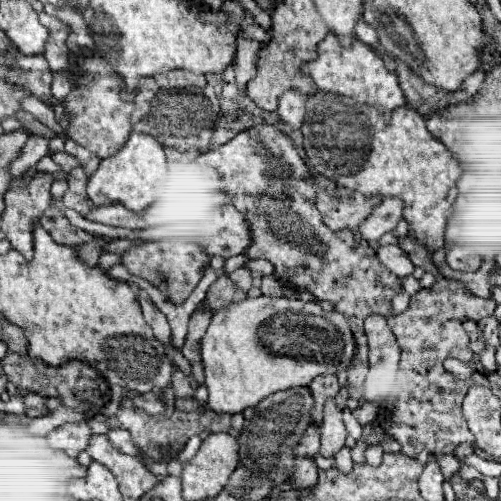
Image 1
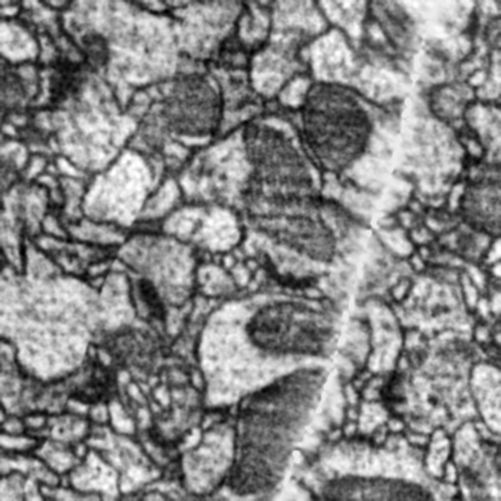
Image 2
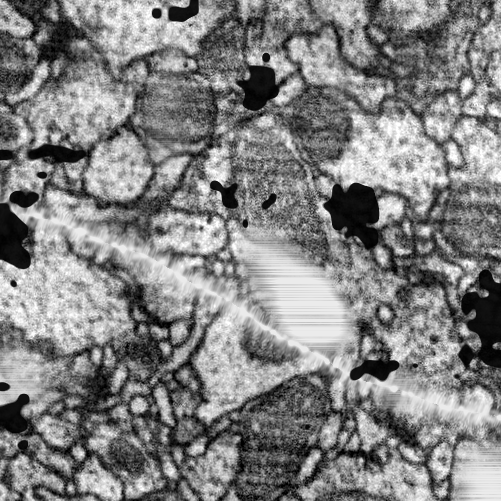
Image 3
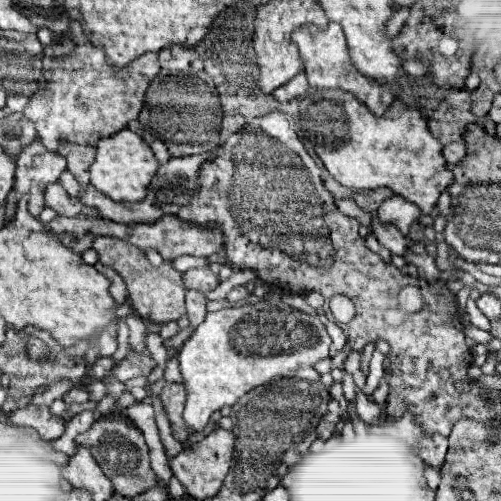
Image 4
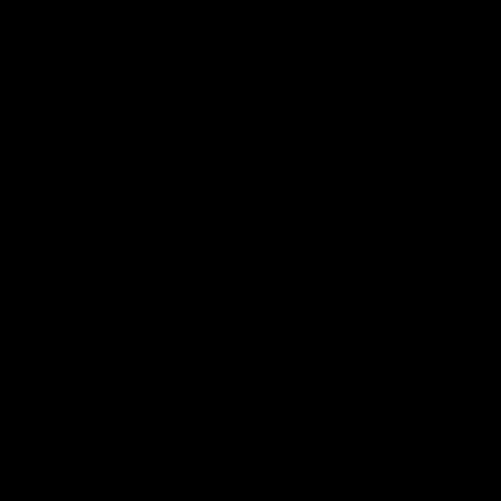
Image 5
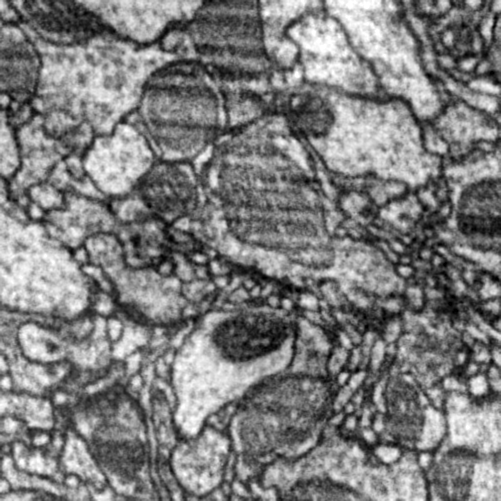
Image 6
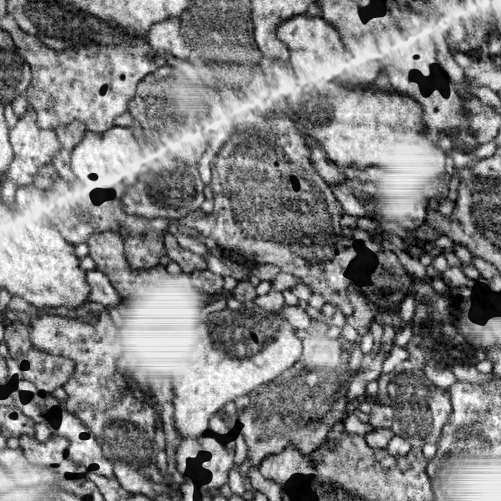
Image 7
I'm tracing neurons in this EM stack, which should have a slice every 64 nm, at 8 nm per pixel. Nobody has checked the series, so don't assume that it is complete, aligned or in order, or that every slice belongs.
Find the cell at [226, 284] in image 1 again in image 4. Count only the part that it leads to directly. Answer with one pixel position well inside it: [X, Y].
[203, 280]

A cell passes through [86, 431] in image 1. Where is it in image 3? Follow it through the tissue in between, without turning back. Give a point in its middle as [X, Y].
[59, 434]

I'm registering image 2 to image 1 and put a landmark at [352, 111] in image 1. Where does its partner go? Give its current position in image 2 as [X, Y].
[353, 104]

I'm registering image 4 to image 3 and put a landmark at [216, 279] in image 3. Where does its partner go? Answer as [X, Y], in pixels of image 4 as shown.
[223, 279]

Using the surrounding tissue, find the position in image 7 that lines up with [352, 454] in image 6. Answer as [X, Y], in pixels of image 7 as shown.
[360, 451]

